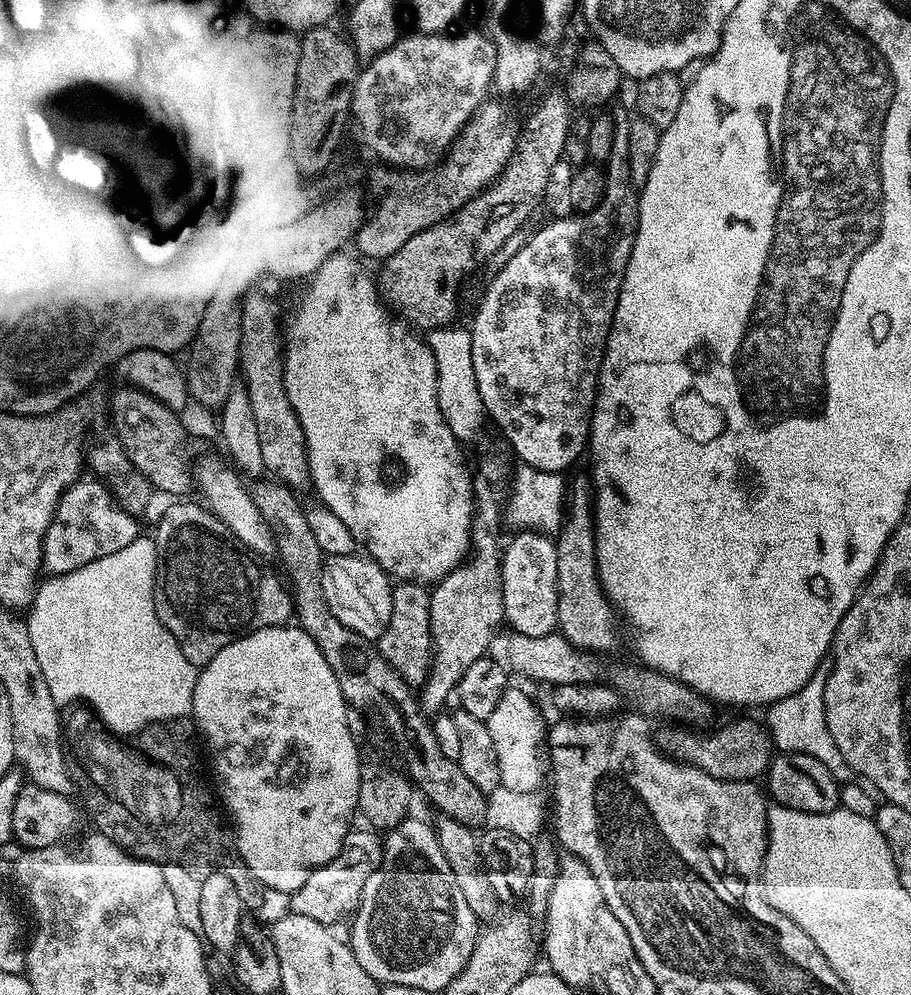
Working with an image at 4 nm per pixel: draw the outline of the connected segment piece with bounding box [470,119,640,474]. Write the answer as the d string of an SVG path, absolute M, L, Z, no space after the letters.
M615 121L616 133L614 134L614 146L612 153L606 161L606 183L604 197L593 212L583 214L567 214L561 220L554 220L550 224L544 224L500 269L496 277L488 284L484 292L484 301L476 308L476 317L470 323L472 341L470 342L470 358L474 366L474 378L478 382L478 394L484 403L487 417L504 431L510 447L516 451L517 461L520 464L529 464L531 468L546 470L547 472L567 473L567 468L579 458L585 455L590 444L592 430L592 410L596 406L596 389L600 386L600 367L604 361L604 351L608 345L608 335L612 333L612 319L618 306L618 298L622 290L624 275L630 262L630 254L634 250L634 242L638 234L638 222L640 221L640 197L637 185L632 183L630 174L630 134L632 124L629 121Z

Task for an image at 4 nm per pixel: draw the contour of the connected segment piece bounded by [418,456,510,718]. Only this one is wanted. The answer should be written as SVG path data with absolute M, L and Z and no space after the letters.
M492 456L480 464L480 473L474 476L474 511L472 514L472 535L470 537L470 555L464 563L457 566L449 576L444 577L430 592L430 622L432 623L432 669L426 682L419 689L420 711L432 718L445 711L444 703L448 695L459 689L460 680L474 666L474 662L485 659L491 639L501 631L505 623L502 606L502 586L500 585L500 558L502 539L500 523L506 520L506 501L510 495L510 467L500 456Z

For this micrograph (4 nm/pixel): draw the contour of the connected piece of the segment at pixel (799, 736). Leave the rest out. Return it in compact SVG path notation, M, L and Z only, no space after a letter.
M825 658L816 668L815 674L808 680L806 686L800 688L794 695L788 695L769 705L768 714L764 717L765 723L768 725L773 745L779 751L810 754L830 770L837 783L856 784L860 789L866 790L866 794L870 794L870 798L874 798L874 802L879 806L885 803L882 790L878 790L878 786L874 786L874 782L870 782L870 778L854 771L850 762L846 762L846 758L842 758L842 752L838 750L834 738L830 735L829 727L826 726L824 690L826 678L829 677L831 669L831 659Z

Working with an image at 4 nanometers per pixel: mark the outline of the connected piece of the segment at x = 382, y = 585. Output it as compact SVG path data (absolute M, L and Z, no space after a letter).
M361 556L327 557L322 570L322 594L326 594L326 606L330 606L334 618L338 618L342 626L350 626L350 630L376 642L390 622L393 585L388 573L375 560Z

